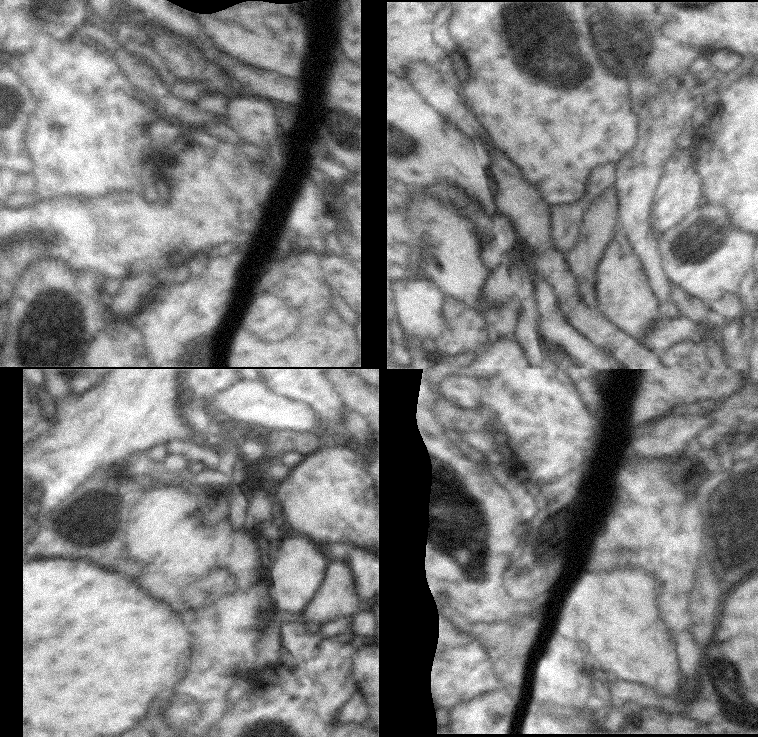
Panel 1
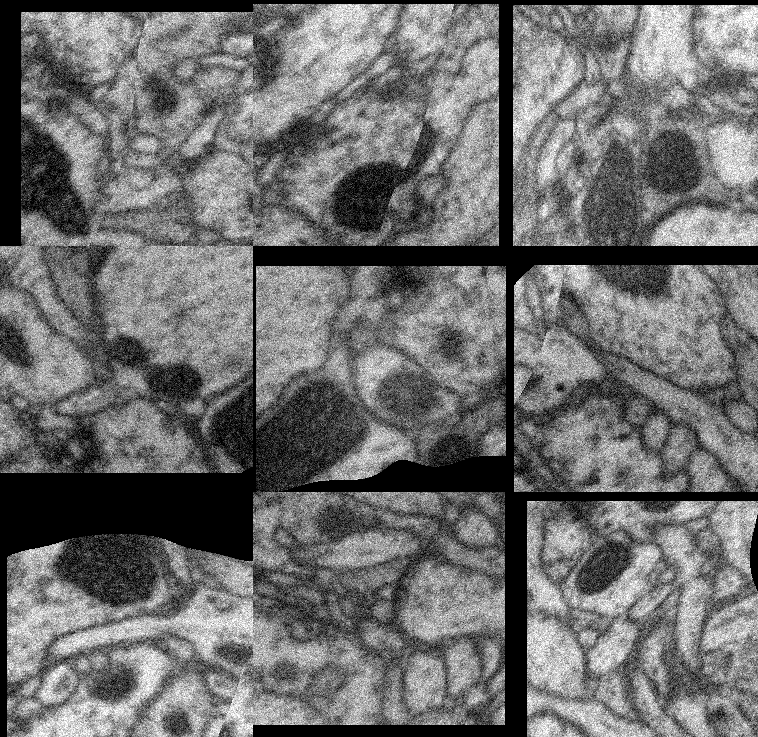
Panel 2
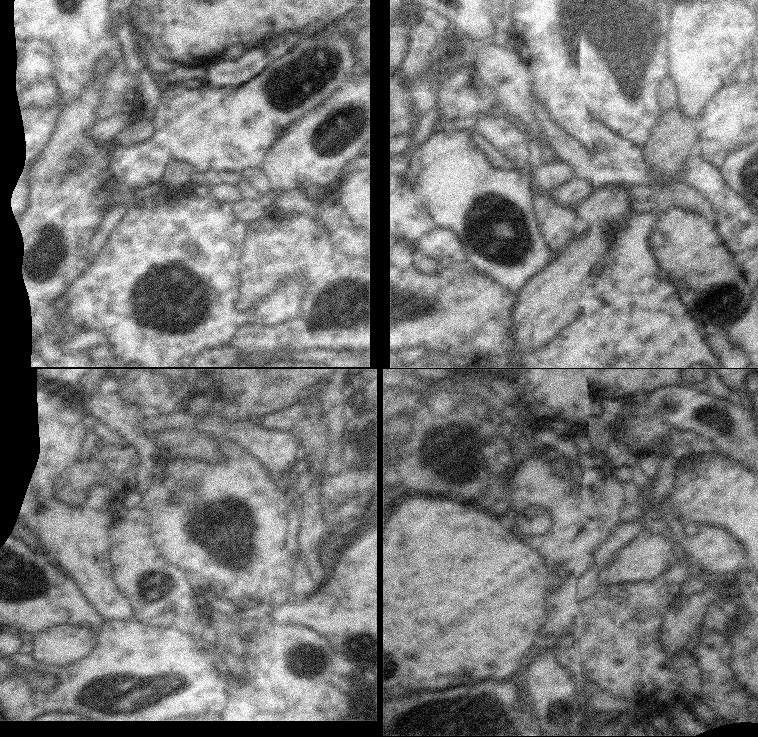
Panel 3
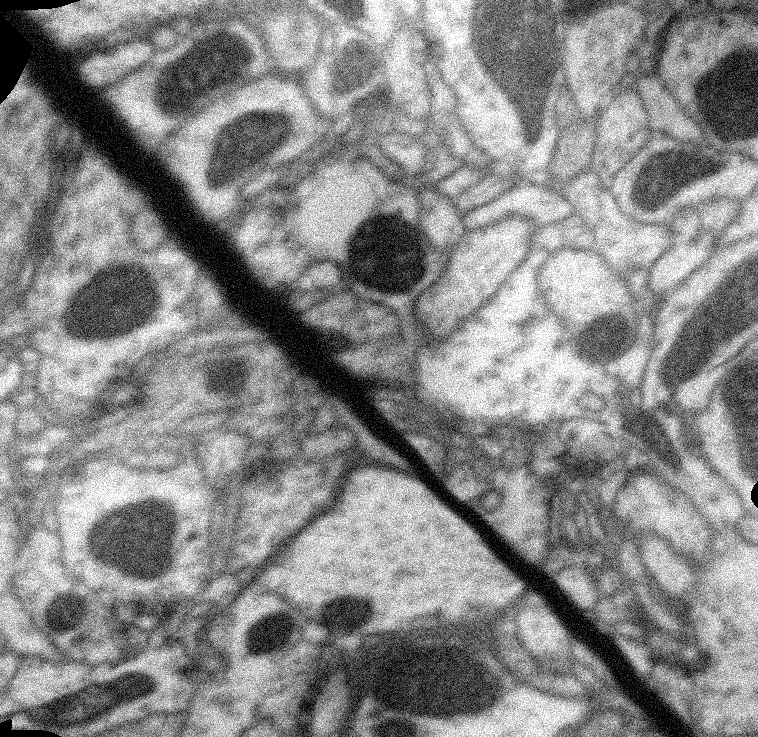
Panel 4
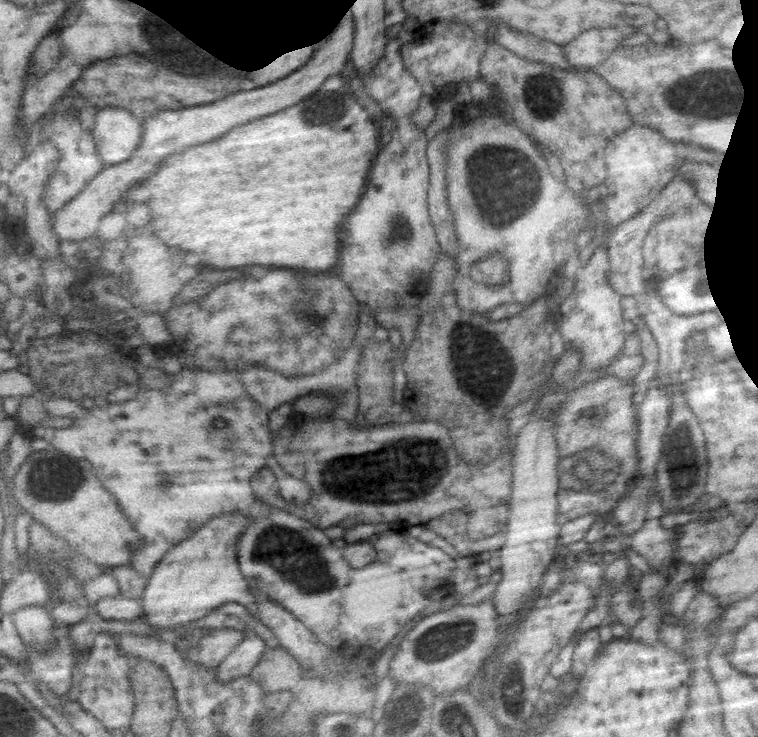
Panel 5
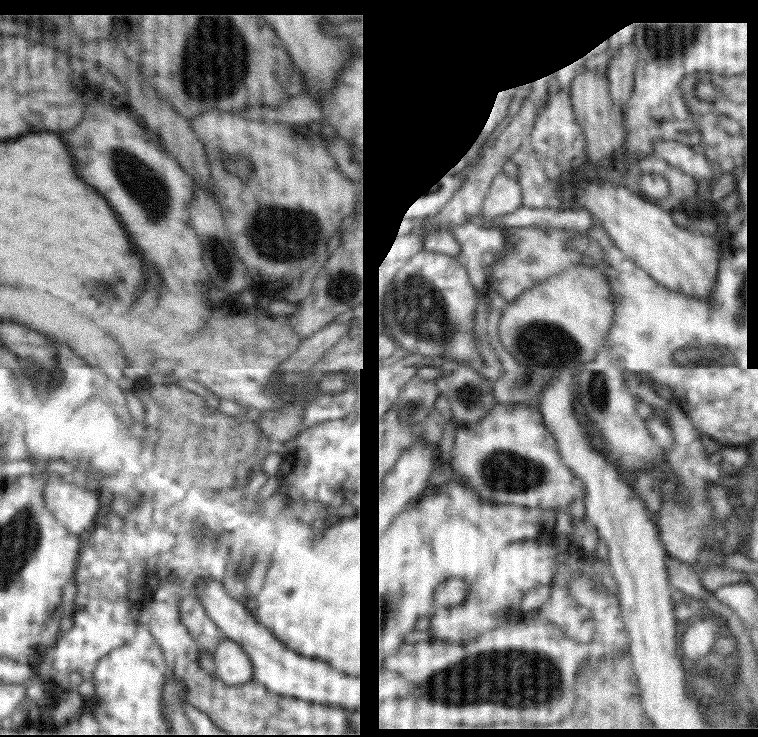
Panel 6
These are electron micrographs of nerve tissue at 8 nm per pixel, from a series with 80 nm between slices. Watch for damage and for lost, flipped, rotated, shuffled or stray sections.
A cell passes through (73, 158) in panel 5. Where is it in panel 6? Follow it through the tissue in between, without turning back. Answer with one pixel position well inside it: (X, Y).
(199, 627)

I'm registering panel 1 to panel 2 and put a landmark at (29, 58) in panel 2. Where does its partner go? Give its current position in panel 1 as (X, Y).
(482, 423)

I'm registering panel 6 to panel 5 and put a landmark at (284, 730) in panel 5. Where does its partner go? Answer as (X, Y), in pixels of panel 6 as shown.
(721, 88)

